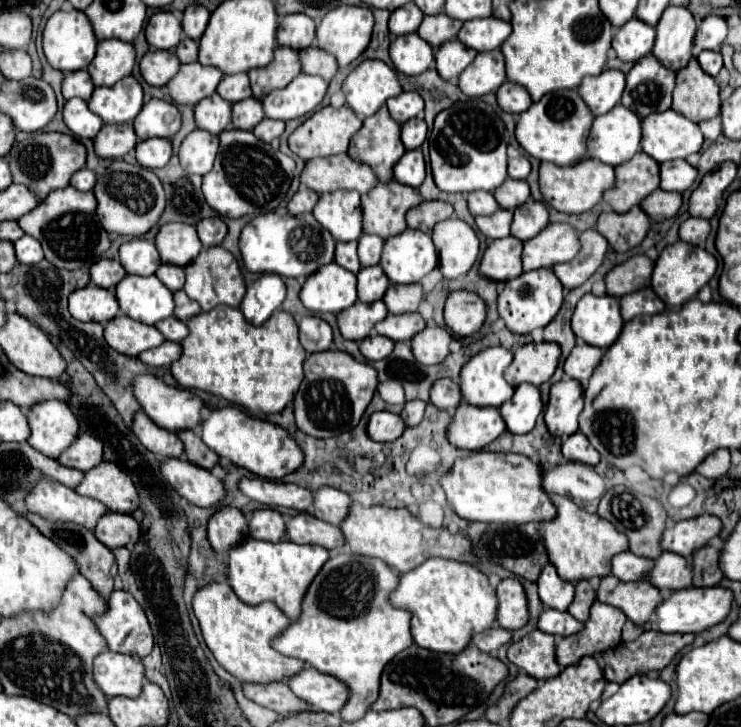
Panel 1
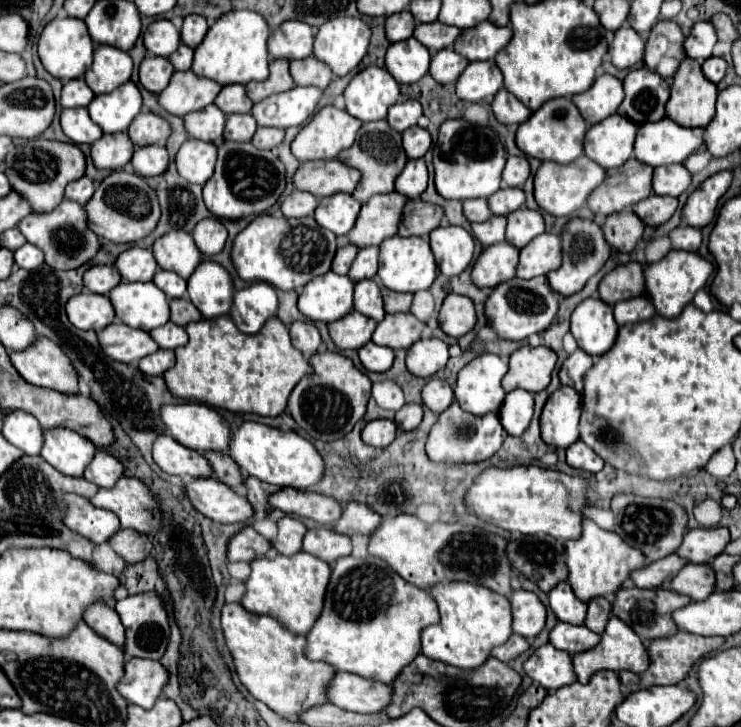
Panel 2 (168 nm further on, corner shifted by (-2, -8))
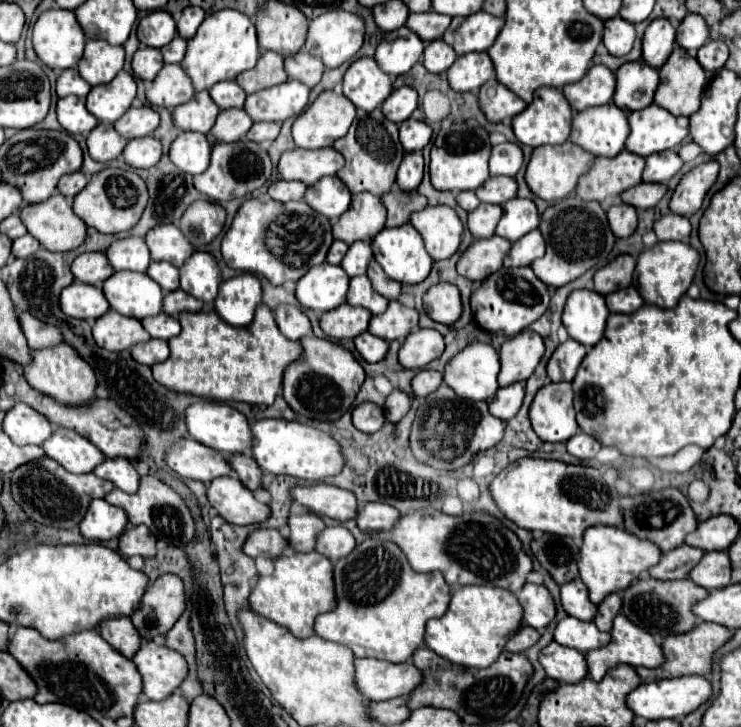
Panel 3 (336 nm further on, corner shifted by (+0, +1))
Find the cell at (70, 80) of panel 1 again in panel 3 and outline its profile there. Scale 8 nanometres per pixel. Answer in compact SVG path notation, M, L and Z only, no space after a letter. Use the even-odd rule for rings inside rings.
M68 68L64 70L60 76L58 76L58 82L56 82L56 92L60 98L64 96L78 96L78 98L86 98L86 94L90 92L90 84L86 80L82 80L82 76L78 74L76 68Z

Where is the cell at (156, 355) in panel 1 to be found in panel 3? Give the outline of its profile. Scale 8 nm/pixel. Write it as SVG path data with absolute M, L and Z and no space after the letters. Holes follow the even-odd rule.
M148 340L148 342L142 342L138 346L132 346L132 358L136 358L136 362L140 364L146 364L146 366L154 366L162 360L168 358L170 354L170 348L168 348L168 342L166 340Z

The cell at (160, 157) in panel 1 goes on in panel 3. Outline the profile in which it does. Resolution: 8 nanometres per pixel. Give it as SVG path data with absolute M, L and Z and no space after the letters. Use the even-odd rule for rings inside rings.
M154 136L134 138L124 148L124 160L132 168L150 168L162 156L162 144Z

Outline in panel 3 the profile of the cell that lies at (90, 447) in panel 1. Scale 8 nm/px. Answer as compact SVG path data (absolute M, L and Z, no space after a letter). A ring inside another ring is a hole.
M116 458L116 460L106 460L104 464L100 464L94 474L98 478L104 478L104 480L110 480L116 488L124 490L126 494L134 494L138 490L138 482L140 482L140 476L138 472L134 470L134 466L124 460L124 458Z

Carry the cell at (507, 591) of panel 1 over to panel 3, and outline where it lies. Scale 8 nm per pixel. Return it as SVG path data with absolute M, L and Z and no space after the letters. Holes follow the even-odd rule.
M526 584L520 592L516 592L518 602L524 606L524 624L542 630L556 616L556 604L546 586Z

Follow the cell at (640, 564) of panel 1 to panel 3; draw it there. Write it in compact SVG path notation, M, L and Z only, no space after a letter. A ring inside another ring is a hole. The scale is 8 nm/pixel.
M682 544L666 554L662 554L662 560L652 566L648 572L656 580L680 580L688 578L688 572L700 562L704 556L704 550L692 548L688 544Z

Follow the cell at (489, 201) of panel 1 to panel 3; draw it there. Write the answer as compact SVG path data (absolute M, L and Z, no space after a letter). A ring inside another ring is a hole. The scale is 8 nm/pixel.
M458 192L458 194L456 194L456 202L458 202L458 206L464 208L466 212L472 212L472 210L480 204L480 200L478 200L478 196L476 196L474 192Z

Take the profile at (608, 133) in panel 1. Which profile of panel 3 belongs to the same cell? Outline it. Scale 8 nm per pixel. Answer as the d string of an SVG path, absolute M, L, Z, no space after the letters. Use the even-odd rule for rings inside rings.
M604 104L576 112L570 140L594 156L614 158L628 138L628 120L618 106Z

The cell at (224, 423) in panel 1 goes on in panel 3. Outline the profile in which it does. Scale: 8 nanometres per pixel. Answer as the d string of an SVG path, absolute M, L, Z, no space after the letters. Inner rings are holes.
M282 418L260 420L252 424L252 434L254 434L252 454L264 472L286 474L286 476L318 482L322 478L340 474L340 470L344 468L344 456L342 456L340 444L330 434L316 430L312 426L282 420Z

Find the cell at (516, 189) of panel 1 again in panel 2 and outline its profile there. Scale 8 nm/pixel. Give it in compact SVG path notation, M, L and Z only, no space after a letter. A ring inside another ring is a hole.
M504 187L488 197L488 207L494 215L508 215L510 211L516 211L524 205L524 191Z

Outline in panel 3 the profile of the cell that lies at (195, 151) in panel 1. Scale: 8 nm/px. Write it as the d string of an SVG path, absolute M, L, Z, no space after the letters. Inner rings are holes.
M182 132L170 146L170 160L178 170L202 174L210 162L210 144L200 132Z

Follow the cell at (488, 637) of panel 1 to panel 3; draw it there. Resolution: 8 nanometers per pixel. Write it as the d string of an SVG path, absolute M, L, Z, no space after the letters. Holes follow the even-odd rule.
M522 626L506 644L508 652L524 652L540 640L540 632L532 626Z

